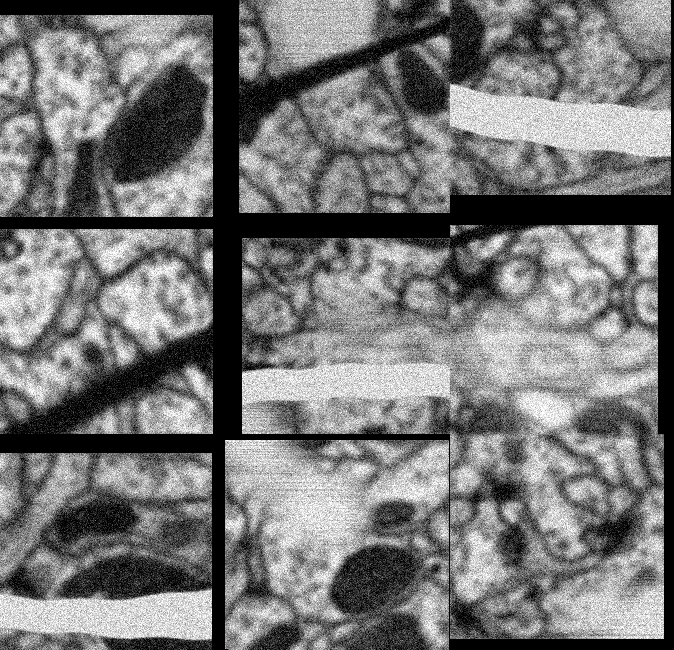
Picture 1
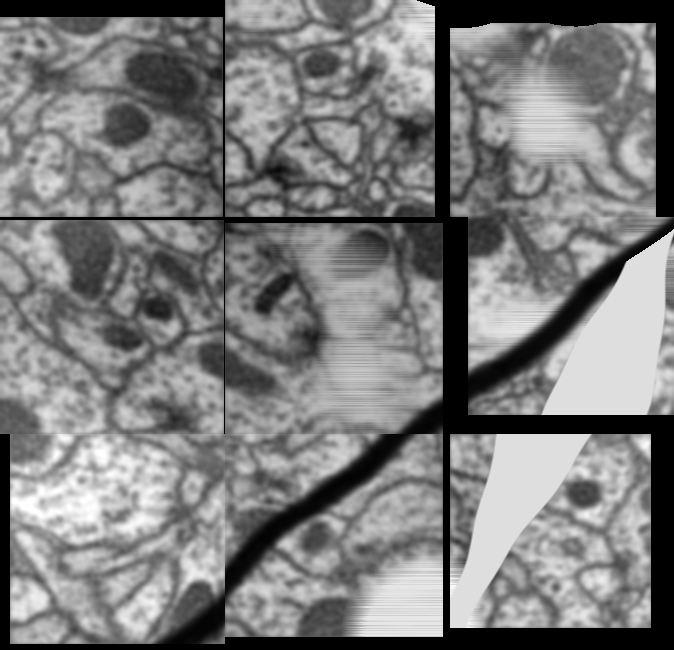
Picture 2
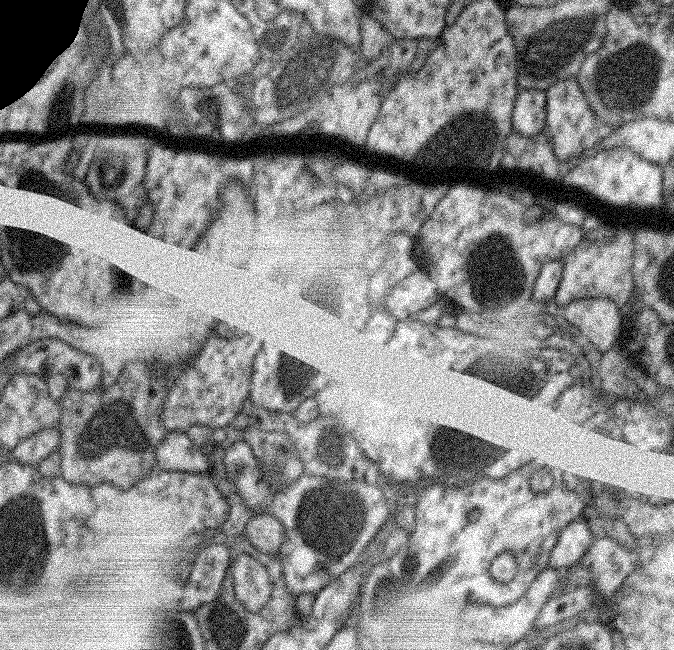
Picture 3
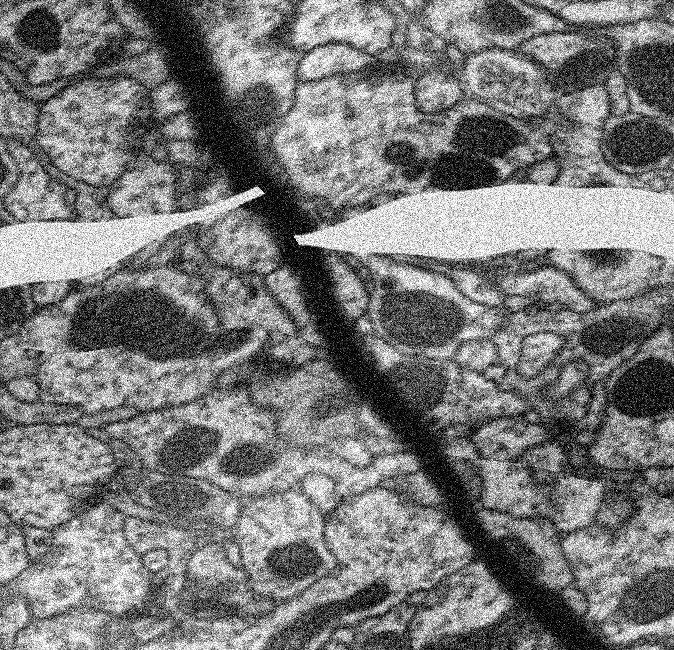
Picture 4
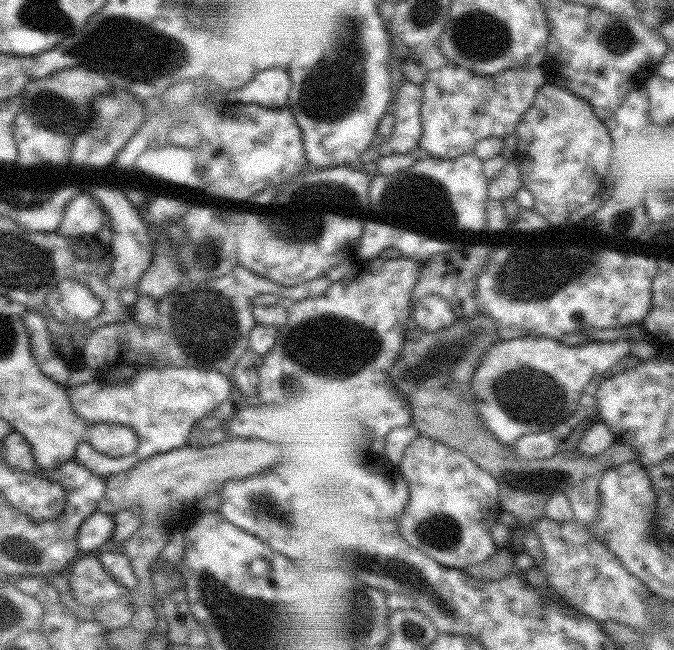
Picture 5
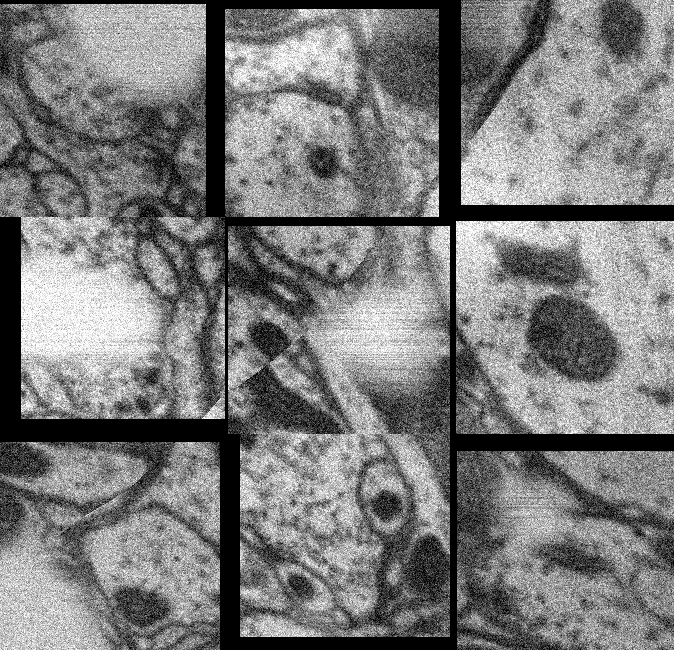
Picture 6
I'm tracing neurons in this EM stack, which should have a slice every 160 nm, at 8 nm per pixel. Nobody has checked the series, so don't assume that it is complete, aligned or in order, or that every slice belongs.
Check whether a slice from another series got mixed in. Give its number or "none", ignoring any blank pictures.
6

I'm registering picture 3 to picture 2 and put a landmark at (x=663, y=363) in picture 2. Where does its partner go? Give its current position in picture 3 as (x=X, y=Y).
(x=265, y=507)

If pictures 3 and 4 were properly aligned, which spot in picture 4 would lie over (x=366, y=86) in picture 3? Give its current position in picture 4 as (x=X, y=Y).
(x=169, y=443)

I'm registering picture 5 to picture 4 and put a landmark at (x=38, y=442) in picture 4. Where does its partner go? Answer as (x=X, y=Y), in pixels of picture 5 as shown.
(x=664, y=367)

